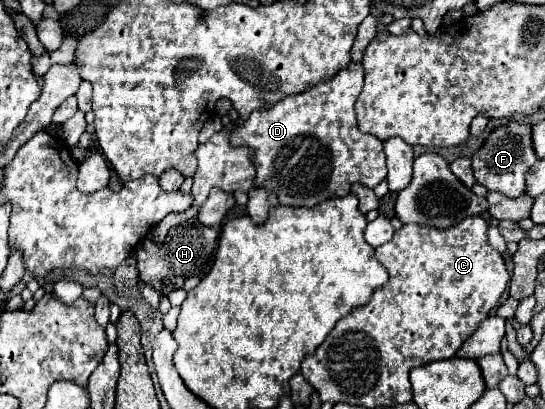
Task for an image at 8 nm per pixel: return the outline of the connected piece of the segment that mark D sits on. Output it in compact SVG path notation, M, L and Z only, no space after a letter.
M351 62L347 68L343 68L341 72L337 72L333 78L321 80L317 86L313 86L313 88L301 92L301 94L289 94L289 96L285 96L283 100L279 100L279 102L275 102L275 104L267 104L267 106L263 106L263 108L259 108L259 110L253 110L253 112L249 114L249 118L247 118L243 124L235 124L233 130L231 130L231 134L229 134L231 144L233 144L235 148L245 146L245 148L253 150L253 164L255 164L255 170L257 170L253 188L265 188L265 190L275 192L281 206L305 206L305 208L313 208L313 206L317 206L317 204L323 202L323 200L347 196L349 190L351 190L351 186L353 186L355 182L359 182L359 184L363 184L363 186L369 186L369 188L375 188L379 182L383 182L385 176L387 176L385 154L383 154L383 142L377 140L377 136L373 136L373 134L363 134L363 132L357 128L357 120L355 120L355 110L353 110L353 106L355 106L355 100L357 100L361 88L363 88L363 68L361 68L361 62Z

